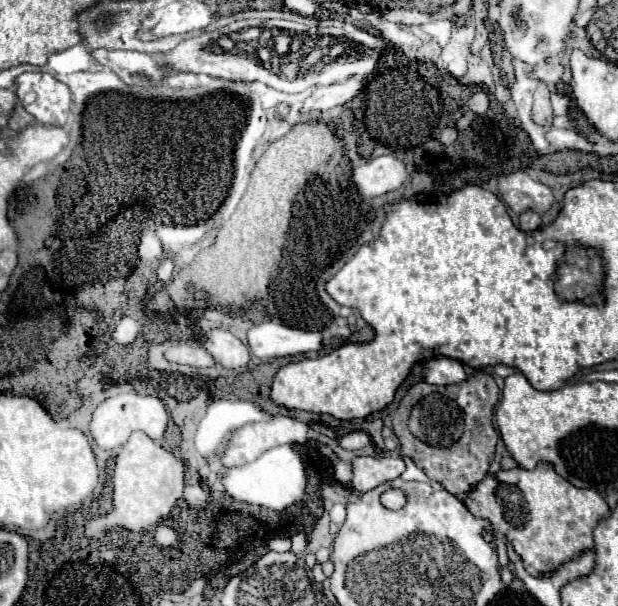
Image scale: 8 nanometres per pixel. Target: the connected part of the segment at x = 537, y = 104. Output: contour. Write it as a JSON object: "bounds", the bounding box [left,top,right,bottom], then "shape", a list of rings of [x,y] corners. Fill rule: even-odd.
{"bounds":[533,82,553,124],"shape":[[[539,82],[535,90],[535,100],[533,100],[533,120],[537,124],[551,124],[553,112],[551,112],[551,102],[549,102],[549,88],[545,82]]]}

